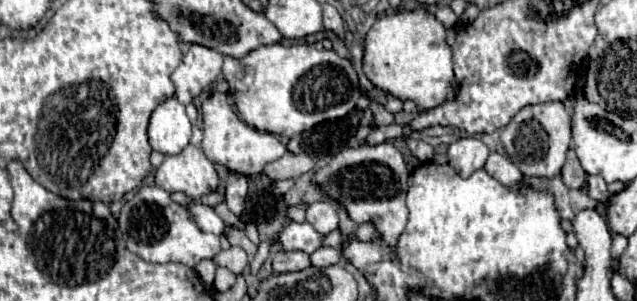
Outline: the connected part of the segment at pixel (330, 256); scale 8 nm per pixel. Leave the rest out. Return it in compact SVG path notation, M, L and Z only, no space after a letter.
M318 248L314 254L310 254L310 262L316 268L326 268L340 262L340 252L336 248Z

